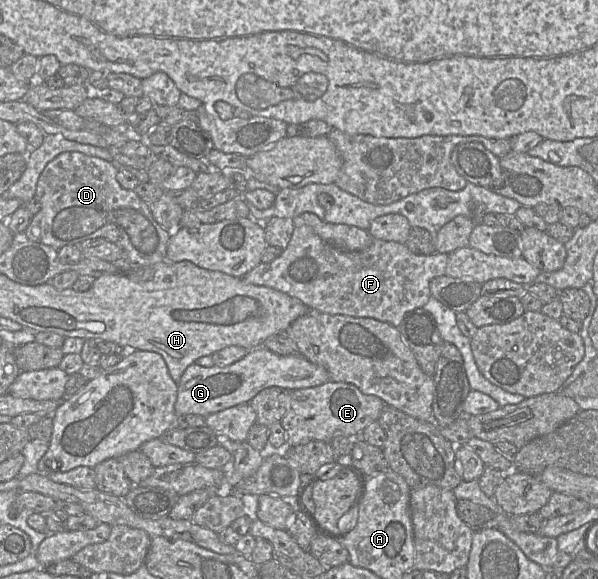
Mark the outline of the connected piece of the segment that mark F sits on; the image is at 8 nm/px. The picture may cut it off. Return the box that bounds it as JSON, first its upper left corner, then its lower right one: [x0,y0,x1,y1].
[242,222,449,327]

